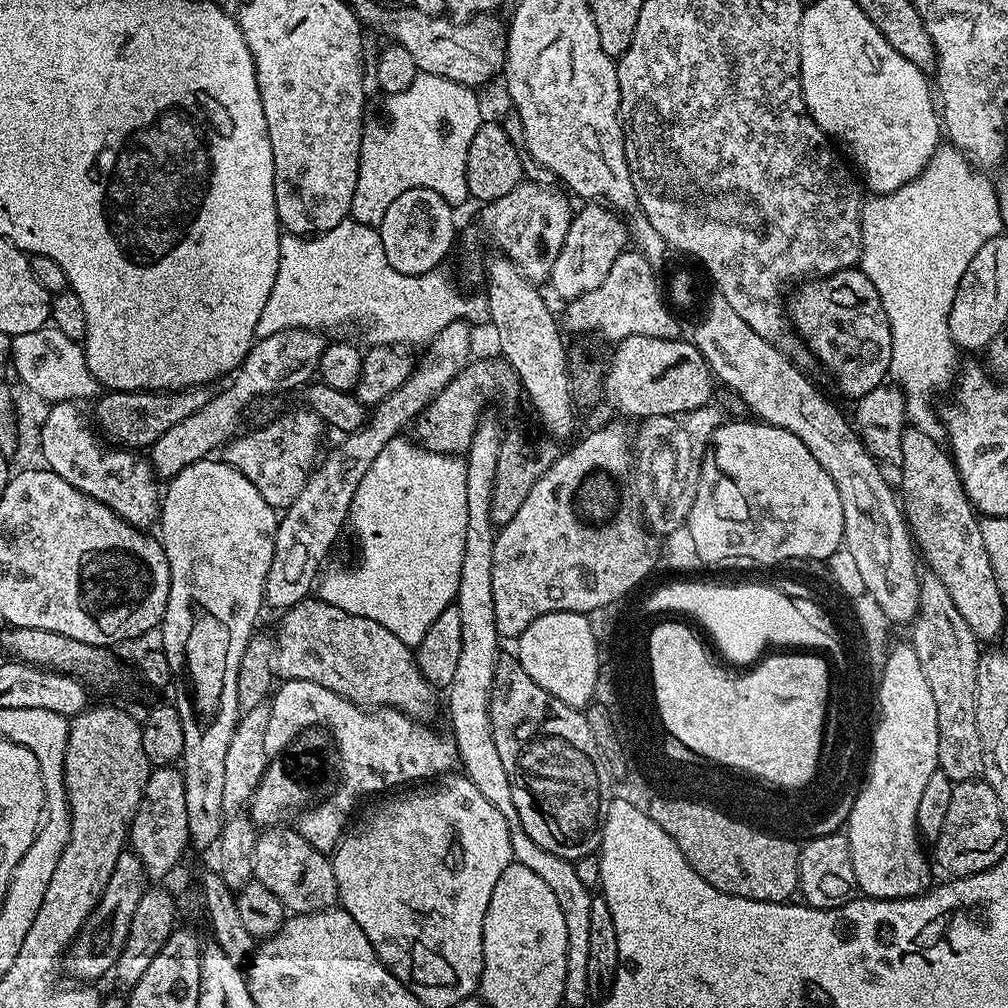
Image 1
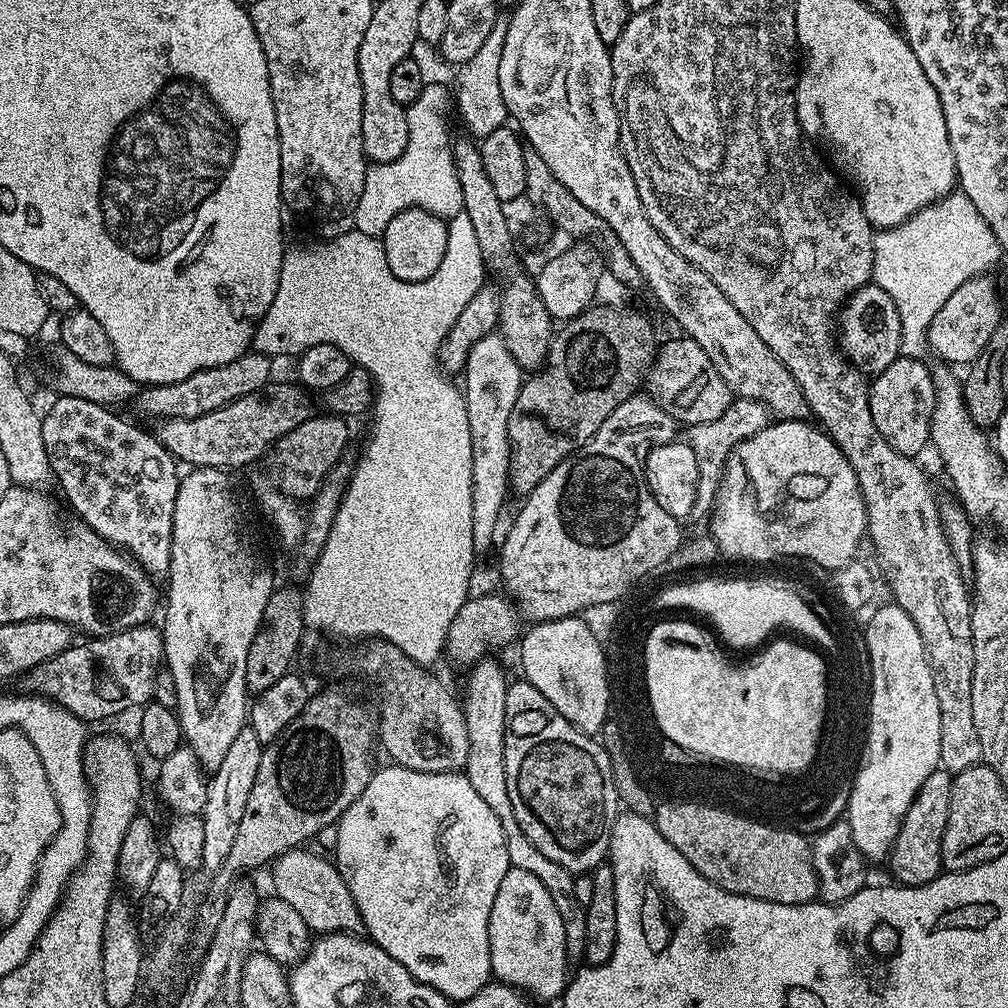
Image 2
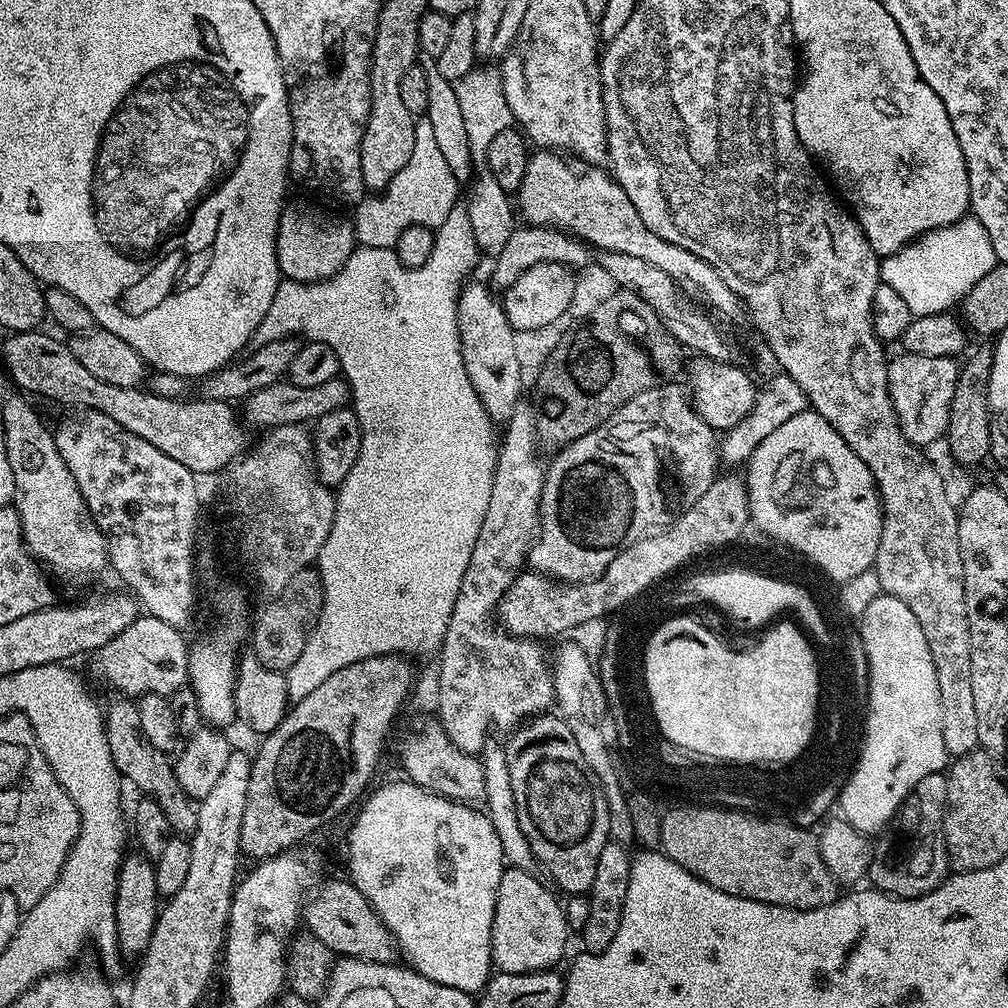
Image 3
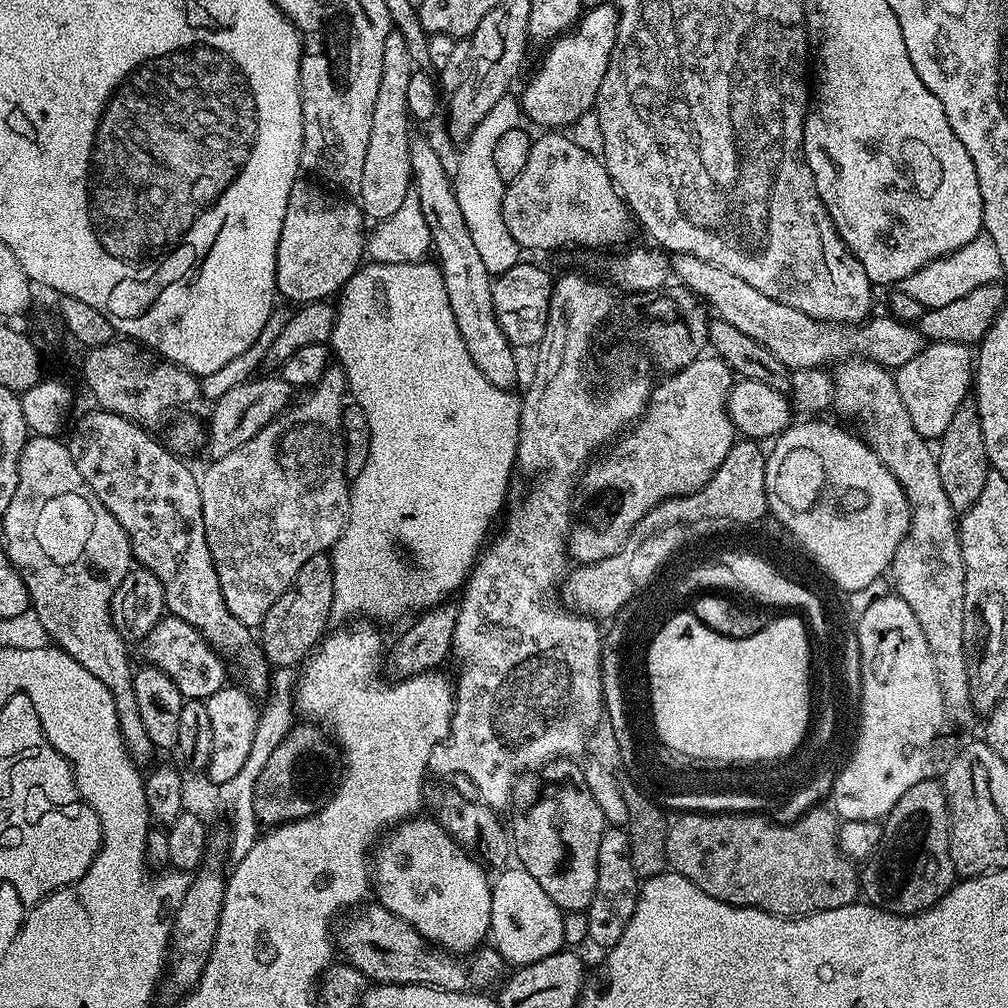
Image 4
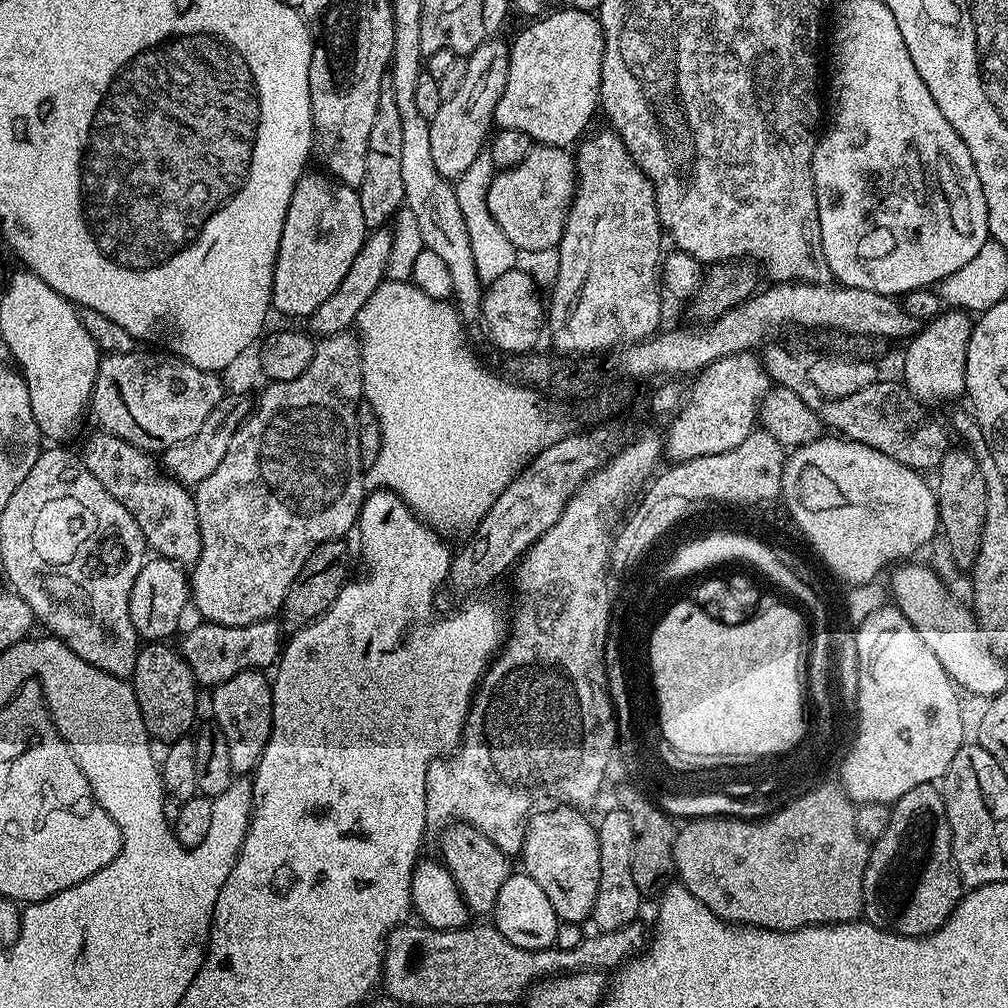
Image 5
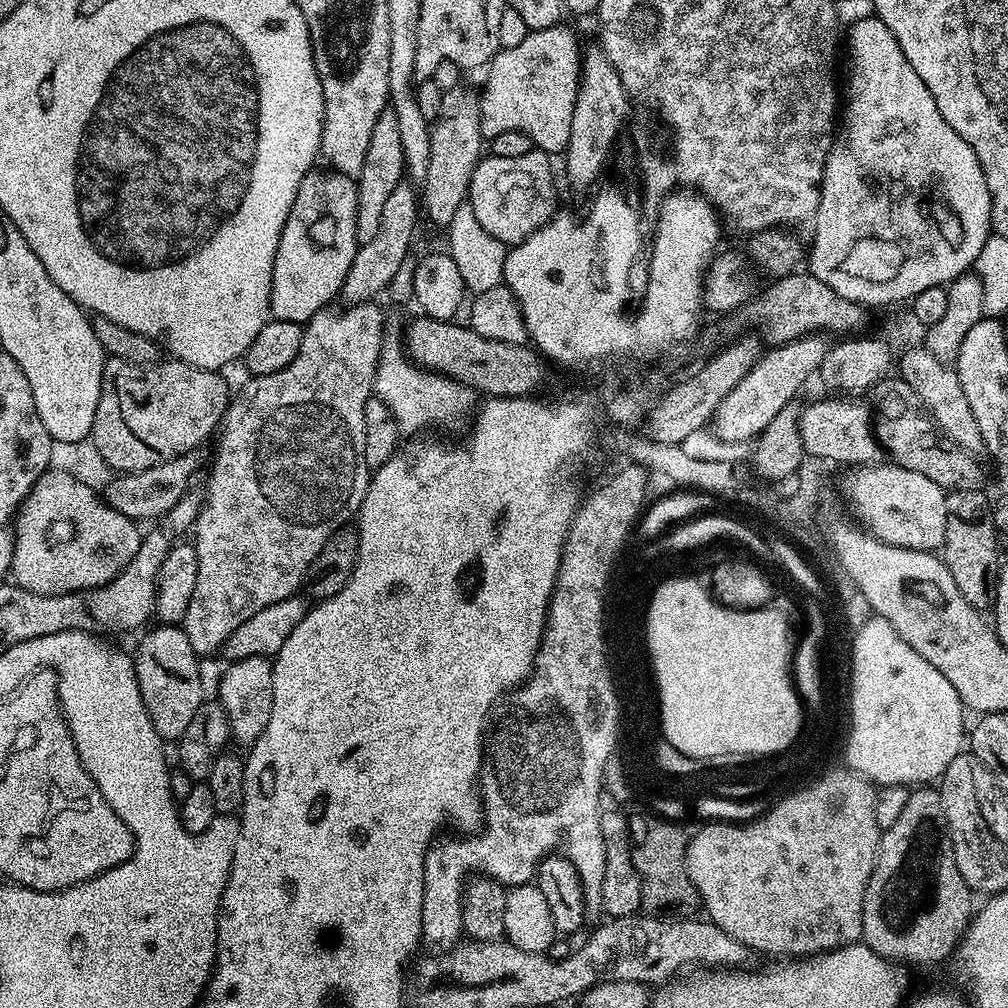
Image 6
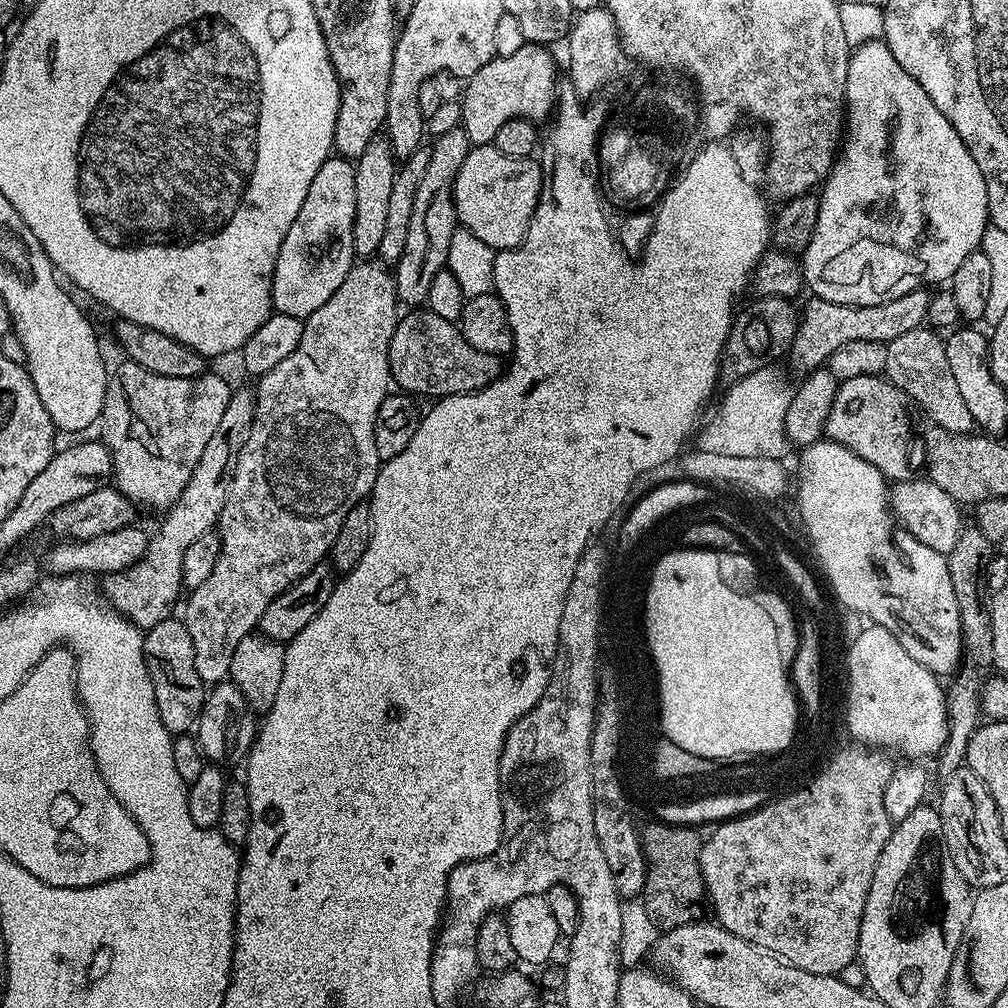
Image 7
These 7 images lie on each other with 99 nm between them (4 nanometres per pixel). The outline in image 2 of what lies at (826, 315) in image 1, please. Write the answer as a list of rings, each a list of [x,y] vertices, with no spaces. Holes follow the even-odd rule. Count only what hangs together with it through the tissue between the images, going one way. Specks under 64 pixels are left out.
[[[875,282],[864,284],[844,301],[838,313],[838,347],[854,367],[865,374],[886,370],[890,362],[899,358],[901,342],[902,322],[898,318],[898,306],[894,306],[894,298]]]

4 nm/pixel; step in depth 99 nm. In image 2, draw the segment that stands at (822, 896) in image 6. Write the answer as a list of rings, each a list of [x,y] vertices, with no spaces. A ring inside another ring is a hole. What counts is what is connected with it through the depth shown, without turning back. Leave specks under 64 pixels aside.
[[[684,799],[680,804],[669,804],[668,808],[661,808],[659,804],[654,808],[654,823],[657,830],[662,834],[662,838],[666,838],[666,842],[670,842],[670,846],[674,846],[674,850],[678,850],[678,854],[682,854],[682,858],[686,858],[686,862],[690,862],[690,866],[694,866],[694,870],[698,870],[698,874],[702,874],[702,878],[706,878],[710,882],[714,882],[722,890],[726,890],[735,896],[745,896],[746,898],[758,898],[766,902],[778,902],[779,904],[811,904],[817,899],[820,887],[818,886],[818,878],[814,870],[814,862],[812,861],[812,845],[809,837],[804,833],[796,831],[795,828],[785,828],[777,826],[775,823],[766,824],[763,819],[758,818],[755,824],[748,824],[751,815],[747,820],[738,820],[739,811],[733,810],[731,807],[720,809],[713,812],[713,807],[697,808],[694,806],[694,800]]]

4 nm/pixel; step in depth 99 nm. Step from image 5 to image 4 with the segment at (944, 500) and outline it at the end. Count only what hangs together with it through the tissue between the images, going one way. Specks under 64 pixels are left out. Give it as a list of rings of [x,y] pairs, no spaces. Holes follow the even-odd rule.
[[[966,402],[954,410],[954,418],[950,418],[950,426],[938,437],[938,478],[942,478],[942,490],[946,490],[946,498],[950,498],[950,506],[957,514],[962,514],[978,500],[982,494],[982,486],[986,486],[986,478],[990,471],[986,442],[982,438],[982,422],[975,403]]]

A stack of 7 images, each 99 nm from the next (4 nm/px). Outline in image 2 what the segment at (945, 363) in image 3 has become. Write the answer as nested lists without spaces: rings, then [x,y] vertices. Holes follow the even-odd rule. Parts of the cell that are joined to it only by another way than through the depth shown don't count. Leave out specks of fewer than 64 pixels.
[[[899,356],[886,370],[875,373],[868,385],[870,415],[878,434],[898,450],[903,456],[916,457],[929,444],[931,412],[935,402],[935,388],[931,367],[924,365],[923,359],[915,356]]]

